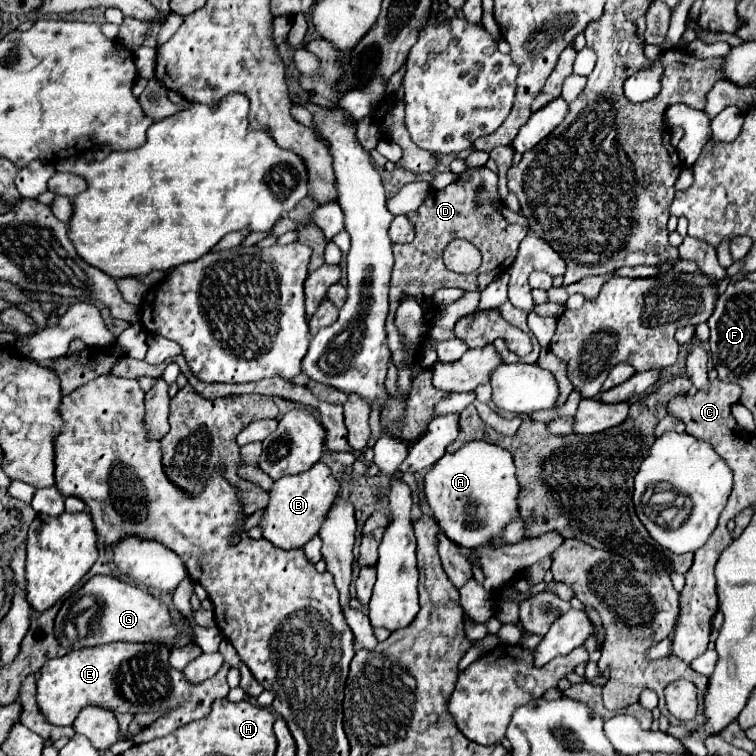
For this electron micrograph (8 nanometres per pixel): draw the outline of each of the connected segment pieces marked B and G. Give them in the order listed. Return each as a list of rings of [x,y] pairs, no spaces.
[[[316,462],[306,472],[276,480],[270,490],[270,502],[266,506],[264,518],[260,522],[264,538],[282,550],[302,548],[320,530],[338,496],[340,482],[334,478],[332,470],[324,462]]]
[[[94,576],[90,578],[80,590],[70,594],[64,602],[62,608],[58,610],[54,618],[54,636],[64,646],[66,650],[80,650],[86,646],[98,646],[98,644],[110,644],[118,640],[132,640],[132,642],[164,642],[168,646],[174,644],[176,638],[176,628],[170,624],[170,610],[166,604],[162,604],[158,598],[154,598],[148,590],[142,590],[138,586],[130,586],[114,576]]]

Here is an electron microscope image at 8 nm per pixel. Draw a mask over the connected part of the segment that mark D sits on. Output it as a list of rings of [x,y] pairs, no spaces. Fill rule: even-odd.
[[[508,146],[494,148],[488,154],[492,164],[496,166],[500,182],[498,182],[496,172],[492,172],[488,166],[480,166],[472,172],[468,182],[450,184],[444,190],[432,190],[428,198],[424,200],[424,204],[408,216],[416,228],[416,238],[412,244],[394,246],[394,270],[392,270],[392,280],[390,280],[390,316],[394,316],[400,296],[404,292],[412,292],[412,296],[416,296],[422,304],[426,320],[430,320],[434,316],[434,312],[430,310],[432,310],[432,294],[436,288],[448,286],[448,288],[462,288],[462,290],[484,290],[494,278],[503,274],[500,274],[500,271],[510,267],[518,254],[520,242],[529,229],[519,224],[510,224],[494,208],[494,200],[500,200],[500,198],[504,200],[508,194],[506,172],[512,166],[512,154],[514,150],[510,150]],[[478,186],[486,186],[486,196],[482,198],[480,206],[474,206]],[[498,190],[500,190],[500,198],[498,198]],[[454,238],[464,238],[482,252],[482,266],[476,272],[456,274],[444,266],[442,252],[448,246],[448,242],[452,242]],[[496,268],[500,268],[500,271],[496,271]]]

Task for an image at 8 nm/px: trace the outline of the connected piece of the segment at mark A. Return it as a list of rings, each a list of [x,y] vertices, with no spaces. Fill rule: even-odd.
[[[468,442],[454,454],[446,452],[424,478],[424,494],[440,530],[462,548],[484,546],[492,536],[498,536],[504,530],[508,520],[512,520],[512,516],[516,516],[518,512],[516,492],[518,492],[518,482],[516,482],[516,468],[514,468],[512,454],[490,442]],[[472,504],[474,504],[474,518],[478,518],[476,526],[470,526],[466,522],[466,514],[470,512]]]

